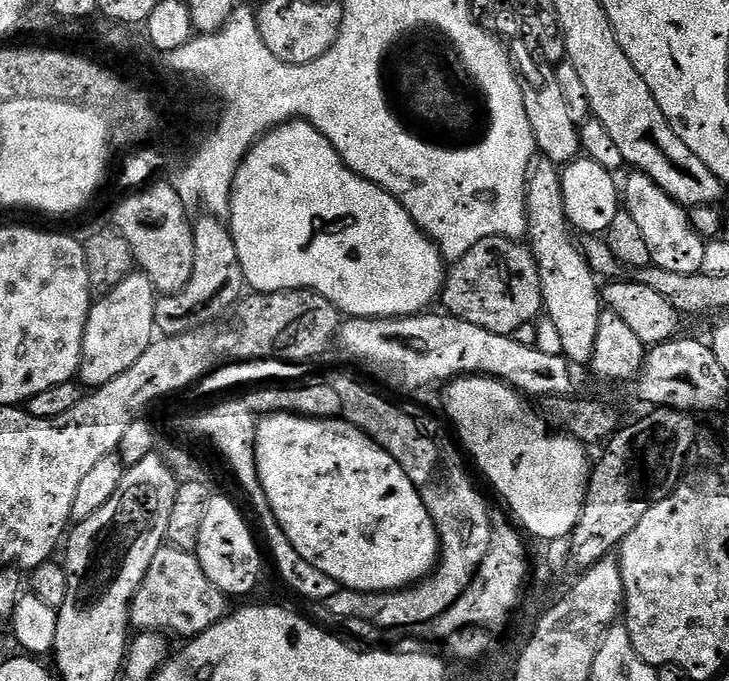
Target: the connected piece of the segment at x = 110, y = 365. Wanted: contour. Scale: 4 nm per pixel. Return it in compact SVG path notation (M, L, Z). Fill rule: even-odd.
M133 270L116 288L105 291L93 303L88 314L88 325L80 351L79 379L95 390L130 370L151 346L157 335L156 302L158 296L150 278L144 272Z

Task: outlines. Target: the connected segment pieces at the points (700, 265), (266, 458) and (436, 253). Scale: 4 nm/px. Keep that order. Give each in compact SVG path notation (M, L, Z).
M632 174L622 184L622 204L640 228L646 247L650 249L652 264L673 274L694 274L704 268L706 244L692 227L689 209L669 200L647 176Z
M273 412L259 421L256 431L257 474L261 480L262 490L269 498L270 510L274 520L278 521L285 537L293 544L294 550L313 564L318 570L337 581L341 589L356 592L398 592L427 577L438 563L440 539L434 522L424 505L421 489L408 477L404 466L398 463L383 443L371 440L359 428L353 428L349 420L343 418L317 418L315 416L297 415L295 412Z
M299 118L289 120L259 137L248 149L248 155L237 170L232 188L232 210L230 213L230 231L232 241L238 254L238 262L242 266L244 283L253 293L272 292L298 292L311 290L322 294L341 313L348 318L391 318L394 316L415 316L423 313L424 308L432 299L441 295L446 275L446 261L440 254L440 249L424 235L410 218L410 214L396 201L393 196L379 184L371 184L369 180L363 180L357 172L351 172L341 156L334 150L334 146L328 141L313 124Z

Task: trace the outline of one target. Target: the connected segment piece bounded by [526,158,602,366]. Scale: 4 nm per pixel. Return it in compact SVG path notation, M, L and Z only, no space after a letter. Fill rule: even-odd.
M540 158L533 163L528 174L528 193L526 194L528 207L526 240L536 255L536 265L540 271L540 285L544 299L543 311L547 319L552 320L554 326L558 326L564 355L571 363L584 366L591 361L594 354L594 338L598 338L602 288L578 240L576 244L577 237L566 218L566 210L562 202L561 175L561 169L550 160Z

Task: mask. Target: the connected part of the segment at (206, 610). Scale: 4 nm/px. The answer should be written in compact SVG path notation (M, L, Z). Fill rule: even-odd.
M165 546L154 554L154 562L140 583L130 609L130 624L140 632L159 632L191 638L201 636L210 626L229 615L229 597L202 570L191 551Z

